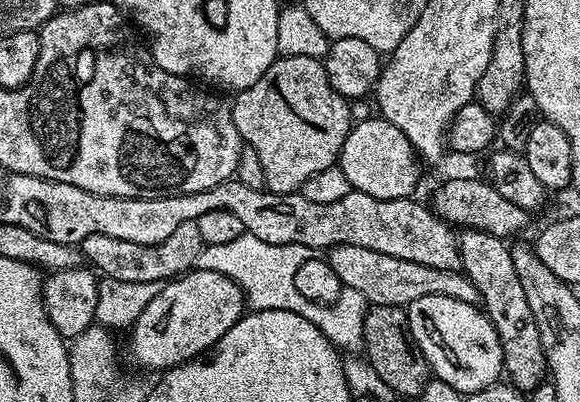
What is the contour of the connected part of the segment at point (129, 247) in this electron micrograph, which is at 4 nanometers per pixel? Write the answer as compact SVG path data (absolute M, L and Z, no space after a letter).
M190 220L177 226L177 230L173 230L165 242L156 244L125 242L125 238L109 238L109 234L100 232L89 234L89 238L85 238L81 245L81 256L96 273L117 278L121 282L166 282L192 271L203 245L201 230L197 230L195 222Z

